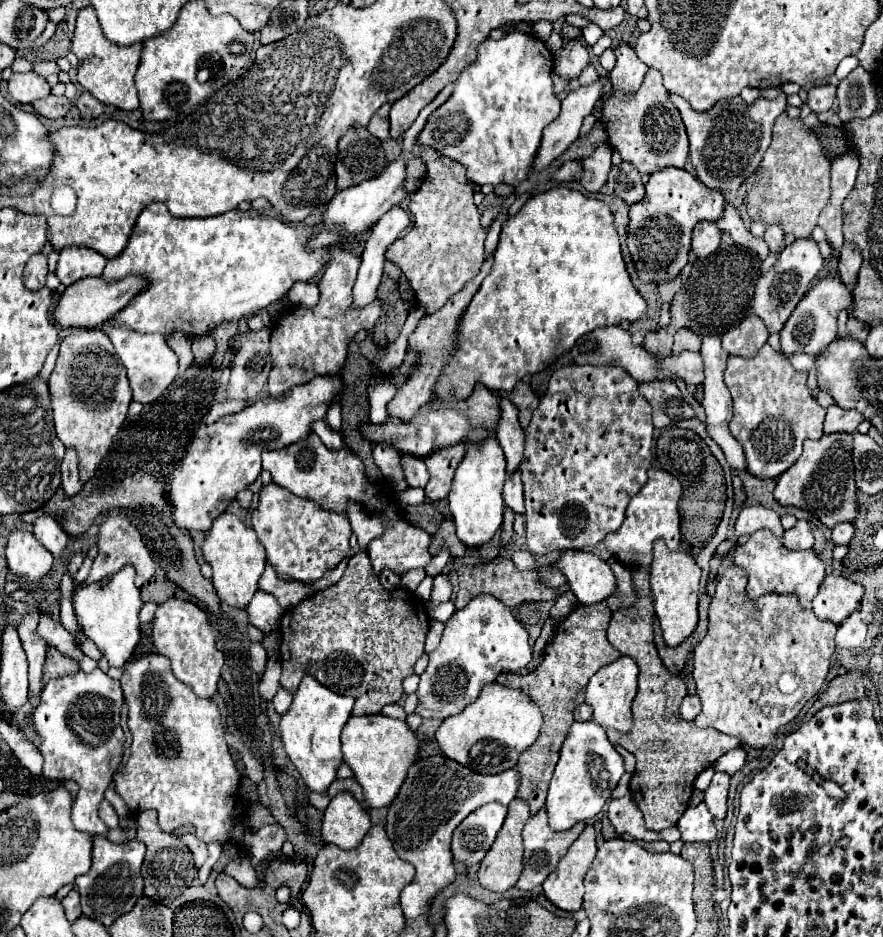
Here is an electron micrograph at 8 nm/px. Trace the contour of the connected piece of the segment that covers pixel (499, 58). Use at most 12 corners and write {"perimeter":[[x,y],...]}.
{"perimeter":[[486,40],[414,142],[518,186],[560,112],[552,54]]}

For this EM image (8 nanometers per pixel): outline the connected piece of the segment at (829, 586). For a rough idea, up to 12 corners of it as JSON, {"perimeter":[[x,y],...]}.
{"perimeter":[[828,574],[812,600],[818,618],[840,624],[858,608],[864,586]]}

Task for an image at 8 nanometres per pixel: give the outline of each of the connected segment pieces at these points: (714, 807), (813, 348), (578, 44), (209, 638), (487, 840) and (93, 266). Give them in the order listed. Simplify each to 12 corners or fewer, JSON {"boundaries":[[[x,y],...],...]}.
{"boundaries":[[[716,772],[704,792],[714,818],[726,816],[730,776]],[[838,272],[800,300],[780,332],[782,350],[820,354],[838,338],[852,302]],[[582,40],[554,52],[554,72],[574,80],[590,64]],[[172,598],[152,620],[152,644],[198,696],[216,692],[220,626]],[[492,802],[464,818],[452,838],[454,860],[482,862],[504,824]],[[64,246],[56,276],[70,286],[100,276],[106,258],[88,246]]]}

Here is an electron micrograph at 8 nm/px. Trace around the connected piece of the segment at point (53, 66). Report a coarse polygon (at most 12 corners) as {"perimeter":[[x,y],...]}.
{"perimeter":[[55,61],[35,63],[33,71],[47,78],[61,70]]}

